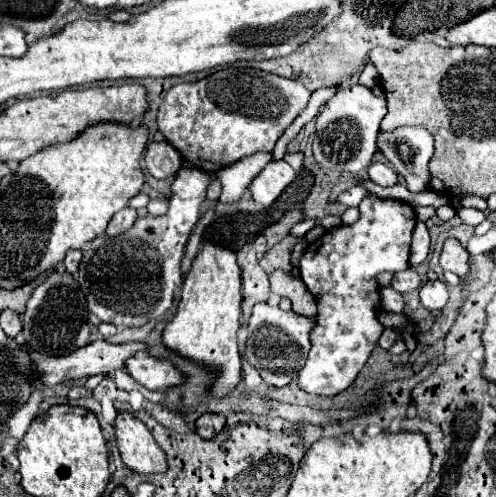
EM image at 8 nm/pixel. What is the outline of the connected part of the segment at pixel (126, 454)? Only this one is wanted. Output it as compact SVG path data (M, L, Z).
M119 412L117 414L115 438L117 438L119 452L121 452L121 460L125 462L125 466L129 470L133 470L137 474L161 474L161 472L167 472L167 456L165 456L165 452L157 446L157 442L153 440L153 436L145 428L145 424L135 420L129 412Z

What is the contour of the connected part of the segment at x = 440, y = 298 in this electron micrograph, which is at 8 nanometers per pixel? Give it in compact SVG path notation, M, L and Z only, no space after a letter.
M439 280L435 282L425 282L419 290L419 298L421 298L421 306L429 312L435 312L435 310L441 310L447 300L449 300L449 294L447 294L447 286Z

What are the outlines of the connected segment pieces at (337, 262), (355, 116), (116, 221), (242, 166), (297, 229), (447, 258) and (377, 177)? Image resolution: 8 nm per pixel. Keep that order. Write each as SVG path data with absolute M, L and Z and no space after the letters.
M369 196L359 204L359 212L361 216L355 224L327 230L307 246L299 260L301 280L315 296L319 310L315 326L309 332L309 358L297 382L309 394L337 396L355 382L383 332L377 320L381 308L377 274L409 268L411 234L417 222L415 210L401 200Z
M355 84L339 90L317 116L317 130L313 140L315 160L333 170L357 174L371 164L373 154L377 152L377 134L383 116L387 114L385 98L375 96L369 88Z
M129 206L123 208L119 214L115 214L115 216L111 218L111 222L109 222L109 226L107 226L107 236L117 236L117 234L129 230L129 228L133 226L135 218L137 218L137 212L135 212L133 208L129 208Z
M259 152L255 156L243 158L223 170L217 172L217 178L223 186L223 194L219 198L221 204L235 204L243 198L243 194L247 192L247 186L253 182L253 178L265 168L265 164L269 164L273 160L271 154L267 152Z
M303 220L303 222L297 222L293 228L291 228L291 236L293 238L303 238L311 228L315 226L315 220Z
M449 238L441 252L441 268L451 270L457 276L467 276L469 272L469 254L467 250L453 238Z
M373 162L369 166L369 180L375 182L377 186L393 186L397 182L397 174L393 168L381 162Z

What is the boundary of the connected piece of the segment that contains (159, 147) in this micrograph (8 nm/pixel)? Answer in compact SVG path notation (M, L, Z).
M151 142L145 152L145 168L155 178L167 178L175 176L175 172L181 168L181 154L169 144L169 142Z

